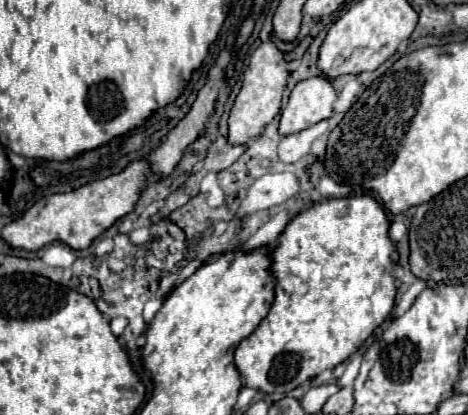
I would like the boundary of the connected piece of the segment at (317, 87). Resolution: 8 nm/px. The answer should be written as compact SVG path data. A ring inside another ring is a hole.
M313 76L301 80L281 114L279 132L283 136L301 132L321 120L327 120L333 114L333 104L337 102L337 88L325 76Z

